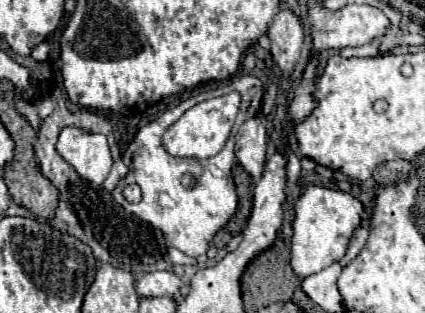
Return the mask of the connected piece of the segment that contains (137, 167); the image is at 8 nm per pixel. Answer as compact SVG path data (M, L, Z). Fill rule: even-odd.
M241 76L239 80L233 80L231 86L219 86L217 90L203 92L199 96L193 96L193 98L181 102L173 110L167 110L161 118L157 118L137 130L133 142L129 144L129 148L123 154L123 162L129 172L125 178L119 180L117 188L111 192L113 200L119 206L123 206L129 214L135 214L143 222L149 222L151 226L159 228L165 234L165 240L169 246L173 246L193 258L197 258L209 250L213 236L229 222L229 218L237 210L237 192L235 192L235 182L231 176L231 170L235 166L235 136L229 138L229 142L217 156L207 158L207 160L195 160L195 158L175 158L175 156L167 154L167 150L163 146L163 134L189 108L193 108L193 104L199 104L207 98L221 96L227 92L241 94L243 120L249 120L259 112L261 98L263 98L263 82L255 76ZM135 184L139 184L141 190ZM141 192L143 192L143 200L141 200ZM129 202L139 202L139 204L129 204Z

